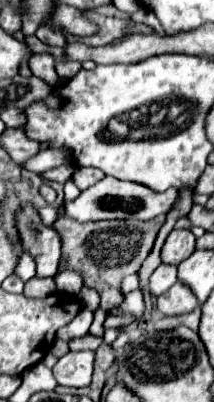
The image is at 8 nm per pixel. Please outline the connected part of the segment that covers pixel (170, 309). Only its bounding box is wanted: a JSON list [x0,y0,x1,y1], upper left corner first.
[157,282,197,316]

